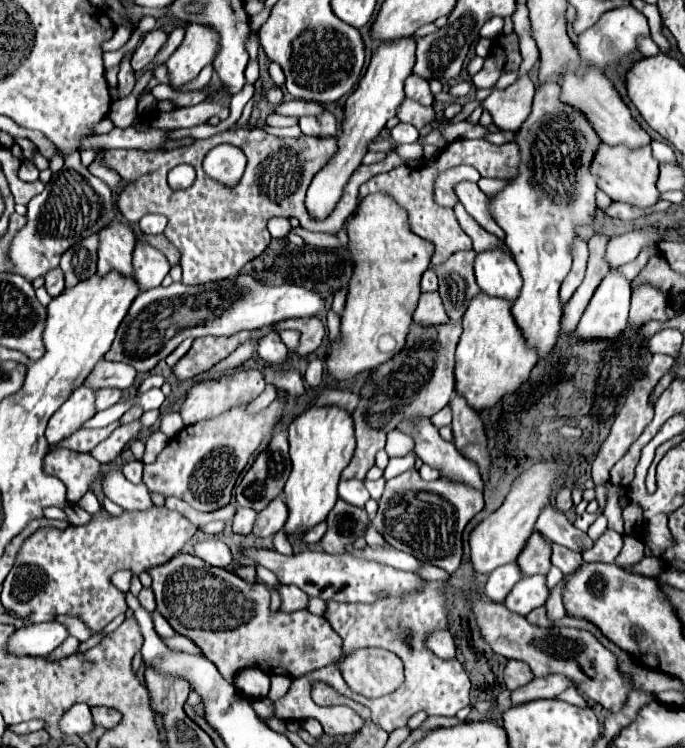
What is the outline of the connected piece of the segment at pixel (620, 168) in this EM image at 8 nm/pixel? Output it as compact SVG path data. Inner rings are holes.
M600 142L600 148L596 148L596 156L592 158L590 172L598 176L598 188L604 190L616 202L628 202L638 208L650 208L658 202L658 160L652 156L650 144L644 148L624 148Z

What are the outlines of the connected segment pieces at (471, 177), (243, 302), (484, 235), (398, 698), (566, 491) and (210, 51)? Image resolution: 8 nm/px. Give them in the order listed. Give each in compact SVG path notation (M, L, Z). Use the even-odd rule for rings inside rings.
M458 166L458 168L450 168L444 174L438 176L436 180L436 190L434 190L434 198L440 206L448 206L454 208L458 204L458 196L454 192L454 186L460 180L468 180L468 182L478 182L480 174L476 168L472 166Z
M246 274L204 286L184 286L184 284L170 284L168 288L158 286L138 294L138 298L130 306L128 320L126 318L122 320L116 340L104 358L132 364L136 372L150 372L186 338L200 338L204 336L204 332L234 334L242 330L256 330L286 318L316 316L320 314L322 308L324 308L324 298L318 296L316 292L310 292L294 284L266 286Z
M458 204L458 206L454 208L454 212L456 212L456 218L458 218L462 230L472 238L472 242L474 242L474 252L484 252L484 250L488 250L488 248L504 248L504 240L498 240L496 236L492 236L490 232L486 232L486 230L464 210L462 204Z
M428 582L422 592L380 598L372 604L328 602L328 610L324 616L332 624L332 628L342 636L344 654L354 652L356 648L376 646L394 652L404 662L406 680L398 690L376 700L356 694L356 702L370 708L372 722L384 728L386 732L406 726L408 718L418 710L424 710L428 716L456 716L458 710L470 704L470 680L462 664L456 658L442 660L424 646L426 632L448 628L444 594L446 582Z
M560 488L558 490L558 494L556 494L556 504L554 504L558 510L562 510L562 512L566 512L566 510L570 510L572 508L572 498L570 498L570 488Z
M188 24L184 42L166 60L170 70L170 86L180 86L194 80L200 70L216 58L220 52L220 38L214 28L202 24Z

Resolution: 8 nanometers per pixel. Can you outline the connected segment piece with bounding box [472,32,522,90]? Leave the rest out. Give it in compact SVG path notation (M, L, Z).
M512 32L508 36L502 34L492 40L492 50L484 58L482 70L472 78L472 84L478 90L480 88L494 88L498 78L504 72L516 72L520 62L522 62L522 56L520 56L518 34L516 32Z

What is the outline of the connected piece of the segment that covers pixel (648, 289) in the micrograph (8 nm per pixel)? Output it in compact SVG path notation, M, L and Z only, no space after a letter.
M648 284L636 288L636 292L632 294L632 304L630 304L630 320L628 320L630 326L640 328L650 320L668 322L666 304L668 304L668 298L664 292Z

